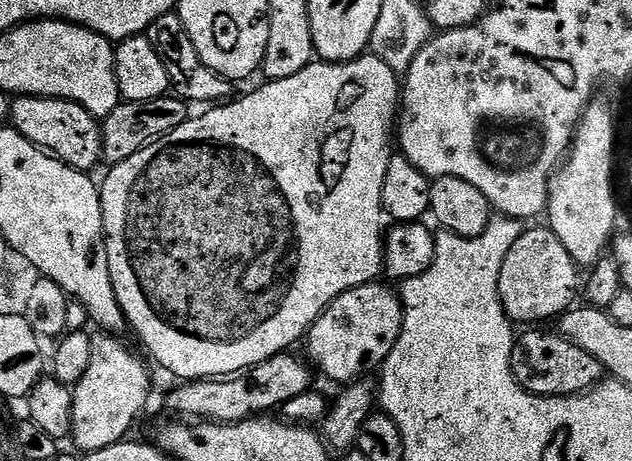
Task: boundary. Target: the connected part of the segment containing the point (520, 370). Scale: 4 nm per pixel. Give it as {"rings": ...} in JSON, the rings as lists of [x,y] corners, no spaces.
{"rings":[[[527,330],[516,339],[511,348],[511,369],[517,382],[534,396],[577,396],[591,391],[604,379],[605,370],[593,354],[581,350],[571,340],[543,330]]]}

